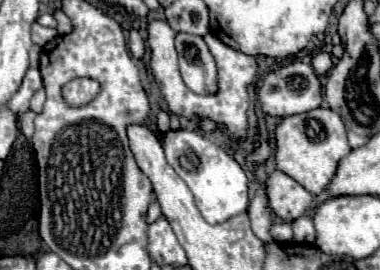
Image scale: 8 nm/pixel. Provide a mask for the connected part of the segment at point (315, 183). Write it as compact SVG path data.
M316 108L306 114L286 116L276 128L276 168L302 184L310 194L320 194L332 180L338 162L350 152L342 118L330 108Z

